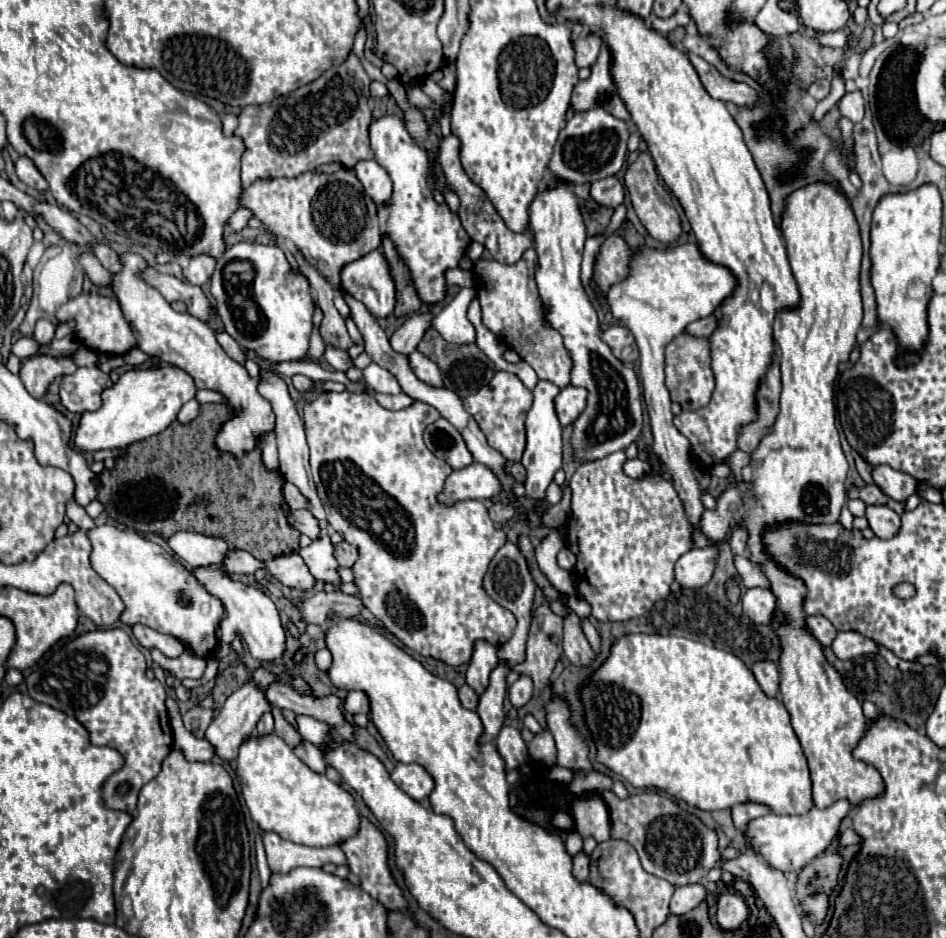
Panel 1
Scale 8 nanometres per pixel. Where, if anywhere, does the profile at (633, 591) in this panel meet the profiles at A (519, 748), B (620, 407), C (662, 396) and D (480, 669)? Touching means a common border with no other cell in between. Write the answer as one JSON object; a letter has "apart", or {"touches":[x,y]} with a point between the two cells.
{"A":"apart","B":{"touches":[603,457]},"C":{"touches":[683,505]},"D":"apart"}

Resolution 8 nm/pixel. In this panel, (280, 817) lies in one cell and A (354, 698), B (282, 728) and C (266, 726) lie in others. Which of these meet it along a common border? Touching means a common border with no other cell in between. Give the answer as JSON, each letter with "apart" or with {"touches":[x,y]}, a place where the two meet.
{"A":"apart","B":{"touches":[283,740]},"C":{"touches":[263,735]}}

